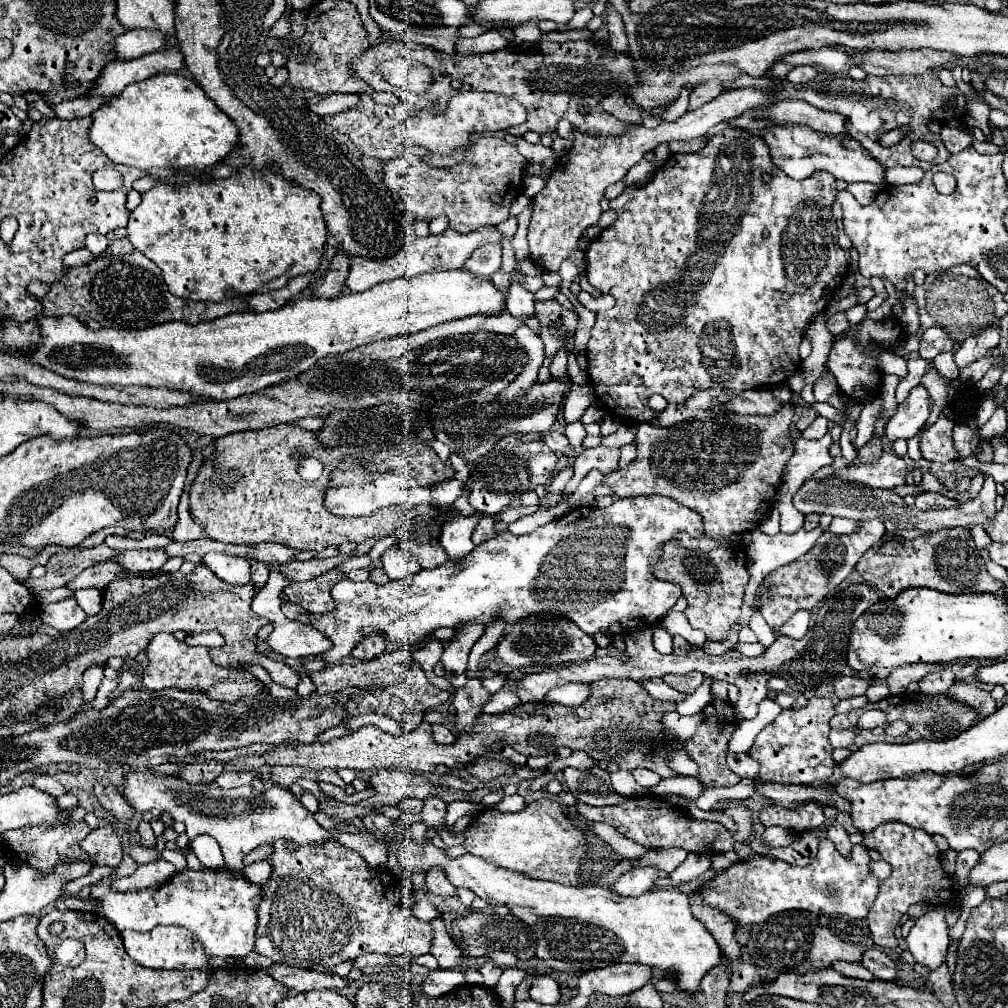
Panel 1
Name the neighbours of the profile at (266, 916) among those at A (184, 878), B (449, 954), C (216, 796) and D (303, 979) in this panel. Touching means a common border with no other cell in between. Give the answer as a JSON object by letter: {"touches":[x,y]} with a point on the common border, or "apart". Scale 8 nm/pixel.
{"A":{"touches":[257,917]},"B":{"touches":[430,936]},"C":{"touches":[300,844]},"D":{"touches":[293,966]}}

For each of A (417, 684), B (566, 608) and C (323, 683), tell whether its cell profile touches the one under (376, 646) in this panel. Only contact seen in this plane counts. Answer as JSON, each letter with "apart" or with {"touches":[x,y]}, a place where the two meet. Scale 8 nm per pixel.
{"A":"apart","B":{"touches":[362,638]},"C":{"touches":[372,658]}}

